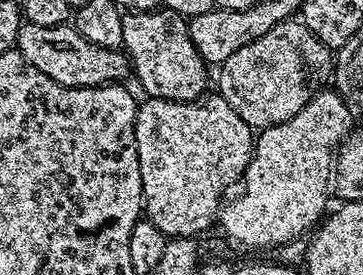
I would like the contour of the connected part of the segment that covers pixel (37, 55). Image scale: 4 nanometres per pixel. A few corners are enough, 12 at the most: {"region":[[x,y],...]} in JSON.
{"region":[[25,22],[16,47],[64,86],[131,70],[73,24]]}

